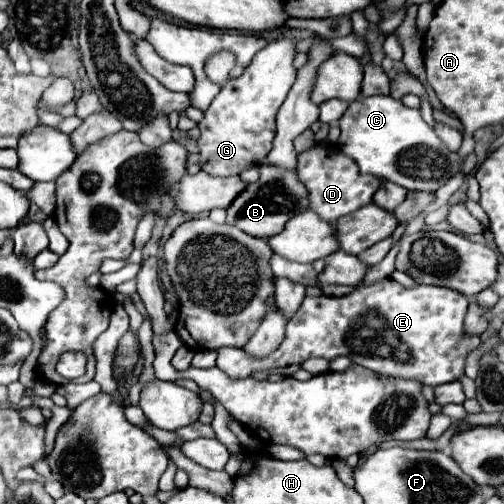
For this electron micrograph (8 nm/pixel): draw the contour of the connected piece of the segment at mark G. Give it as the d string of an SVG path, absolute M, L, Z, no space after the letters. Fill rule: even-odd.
M278 39L258 51L246 71L230 79L206 109L200 127L200 167L210 175L228 177L262 163L274 139L274 121L290 87L296 81L296 39Z

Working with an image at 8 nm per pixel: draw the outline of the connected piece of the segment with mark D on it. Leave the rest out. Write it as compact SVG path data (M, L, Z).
M318 143L298 155L298 179L308 189L308 209L328 223L334 223L334 219L372 203L372 195L382 185L380 177L362 175L354 159L344 155L340 147Z

